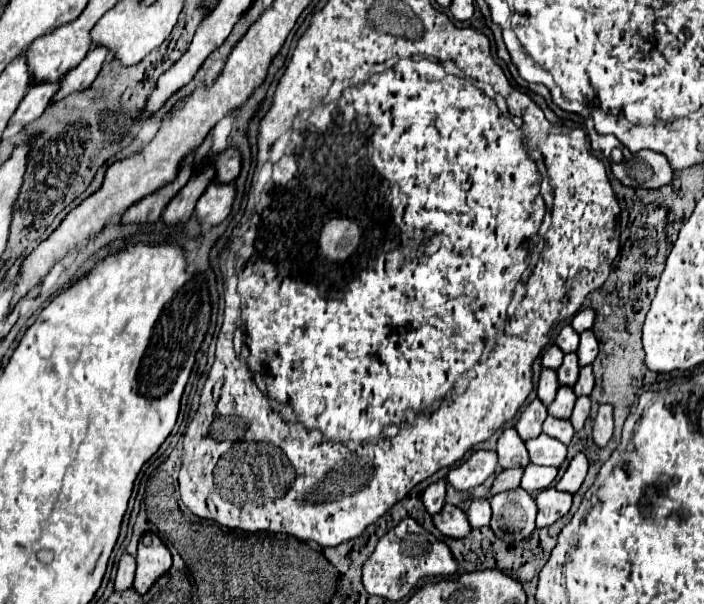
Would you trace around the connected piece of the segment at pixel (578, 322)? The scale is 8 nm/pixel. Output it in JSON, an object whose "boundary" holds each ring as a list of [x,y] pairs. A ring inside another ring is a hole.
{"boundary":[[[590,307],[578,311],[578,313],[572,317],[570,325],[572,325],[572,329],[574,329],[576,333],[582,333],[582,331],[590,329],[590,327],[594,325],[594,311],[592,311]]]}

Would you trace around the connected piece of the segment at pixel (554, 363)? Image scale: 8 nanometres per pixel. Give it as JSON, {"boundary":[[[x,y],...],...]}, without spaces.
{"boundary":[[[552,345],[552,347],[548,347],[548,349],[544,351],[544,355],[542,355],[542,367],[556,371],[556,369],[560,367],[560,363],[562,363],[562,357],[564,357],[564,353],[562,353],[556,345]]]}

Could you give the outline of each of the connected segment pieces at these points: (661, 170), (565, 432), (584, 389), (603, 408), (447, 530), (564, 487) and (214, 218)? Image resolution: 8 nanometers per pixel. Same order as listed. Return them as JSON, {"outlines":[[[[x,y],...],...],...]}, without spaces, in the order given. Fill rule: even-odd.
{"outlines":[[[[646,149],[630,153],[630,171],[612,171],[612,175],[626,187],[658,189],[672,181],[672,167],[662,153]]],[[[548,417],[544,421],[544,429],[542,433],[554,437],[554,439],[560,439],[564,445],[570,445],[572,437],[574,437],[574,429],[572,429],[572,423],[568,419],[554,419],[554,417]]],[[[586,365],[586,367],[580,369],[580,377],[578,377],[578,381],[576,381],[576,385],[572,389],[574,389],[574,395],[580,397],[580,395],[590,395],[592,393],[592,387],[594,387],[592,367]]],[[[600,405],[598,415],[594,419],[594,425],[592,425],[592,439],[594,439],[594,445],[598,449],[604,449],[606,447],[606,443],[612,437],[612,429],[614,429],[612,407],[610,405]]],[[[444,505],[442,511],[438,515],[434,515],[432,519],[434,519],[436,529],[442,535],[452,537],[452,539],[462,539],[472,531],[472,527],[468,525],[466,513],[460,511],[458,507],[454,507],[454,505]]],[[[578,453],[570,461],[564,477],[556,483],[556,489],[564,491],[564,493],[576,493],[584,481],[584,477],[586,477],[586,471],[588,471],[588,459],[584,453]]],[[[212,183],[198,199],[198,205],[196,205],[198,219],[210,225],[222,223],[232,211],[234,197],[236,197],[234,183]]]]}

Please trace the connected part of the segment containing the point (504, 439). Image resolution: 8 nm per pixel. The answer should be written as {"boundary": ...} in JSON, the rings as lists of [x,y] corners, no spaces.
{"boundary":[[[514,429],[502,431],[502,435],[498,439],[496,453],[498,453],[498,465],[502,469],[526,467],[528,465],[528,451],[524,447],[524,441],[516,435]]]}

